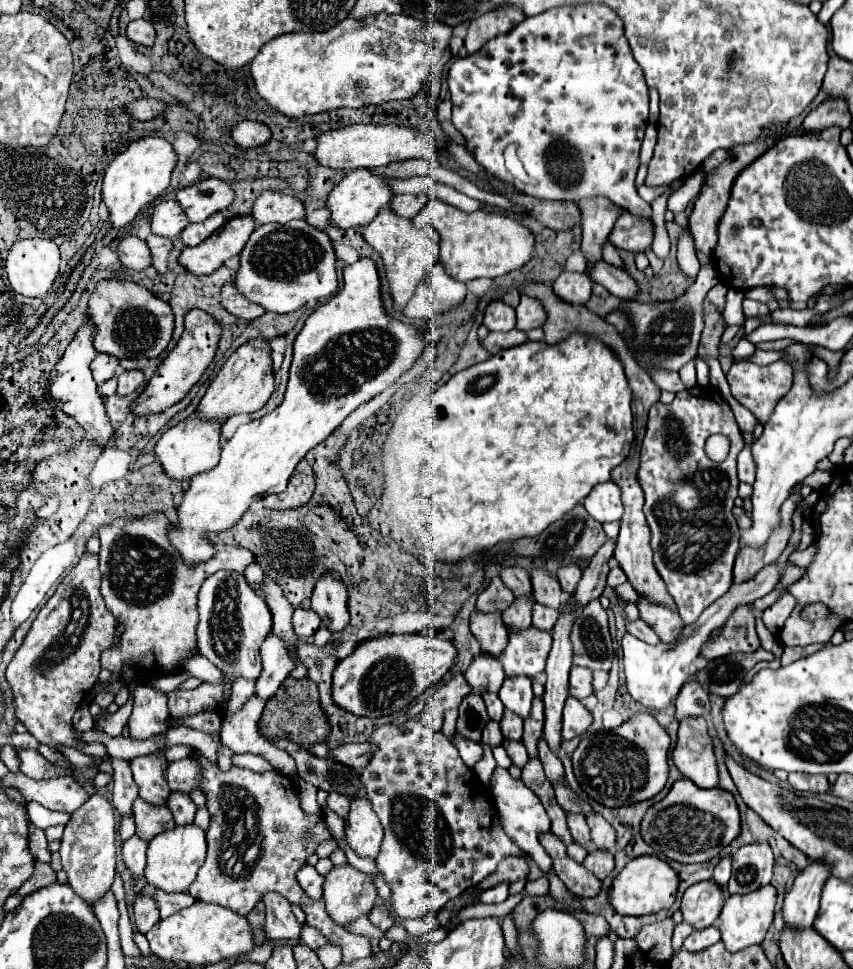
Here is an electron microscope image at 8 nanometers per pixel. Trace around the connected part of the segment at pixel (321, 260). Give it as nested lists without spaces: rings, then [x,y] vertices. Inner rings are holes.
[[[304,219],[286,225],[260,225],[242,251],[240,271],[234,281],[240,293],[248,295],[254,303],[262,303],[262,307],[272,313],[292,313],[308,301],[328,299],[338,289],[332,239]]]

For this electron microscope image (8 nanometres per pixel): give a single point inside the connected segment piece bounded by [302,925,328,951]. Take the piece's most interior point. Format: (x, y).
(310, 936)

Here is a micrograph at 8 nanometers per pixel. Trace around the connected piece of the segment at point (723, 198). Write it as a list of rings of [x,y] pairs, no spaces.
[[[768,139],[768,143],[750,143],[750,145],[740,145],[740,147],[734,147],[732,149],[732,159],[722,163],[718,169],[714,169],[714,177],[708,179],[694,203],[694,211],[688,219],[688,227],[690,227],[690,233],[694,237],[694,247],[698,253],[710,257],[714,253],[714,247],[716,247],[716,223],[720,221],[720,215],[724,215],[726,211],[726,205],[728,205],[728,199],[730,199],[730,193],[732,193],[732,185],[736,181],[736,177],[740,175],[740,171],[744,171],[750,163],[754,163],[774,141]]]

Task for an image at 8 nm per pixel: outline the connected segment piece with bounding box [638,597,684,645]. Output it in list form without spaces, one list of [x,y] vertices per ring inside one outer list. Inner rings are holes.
[[[638,597],[638,611],[640,611],[640,619],[654,629],[654,633],[660,637],[662,643],[670,645],[680,637],[684,629],[684,621],[670,607],[652,603],[646,597]]]

